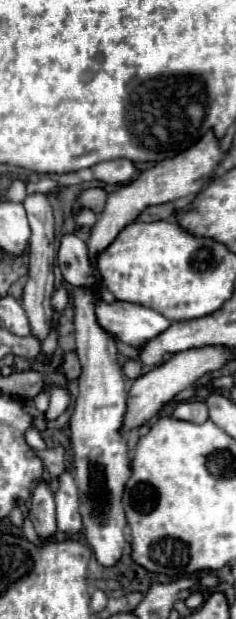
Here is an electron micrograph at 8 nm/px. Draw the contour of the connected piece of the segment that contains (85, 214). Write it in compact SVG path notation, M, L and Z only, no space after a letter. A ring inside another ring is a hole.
M81 210L79 214L75 214L75 222L83 228L91 228L97 222L97 216L91 210Z

